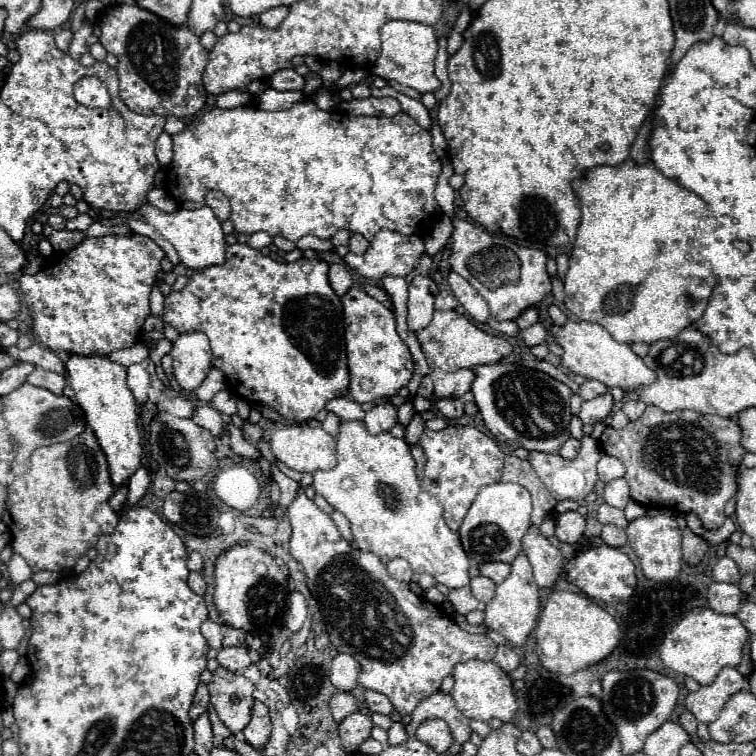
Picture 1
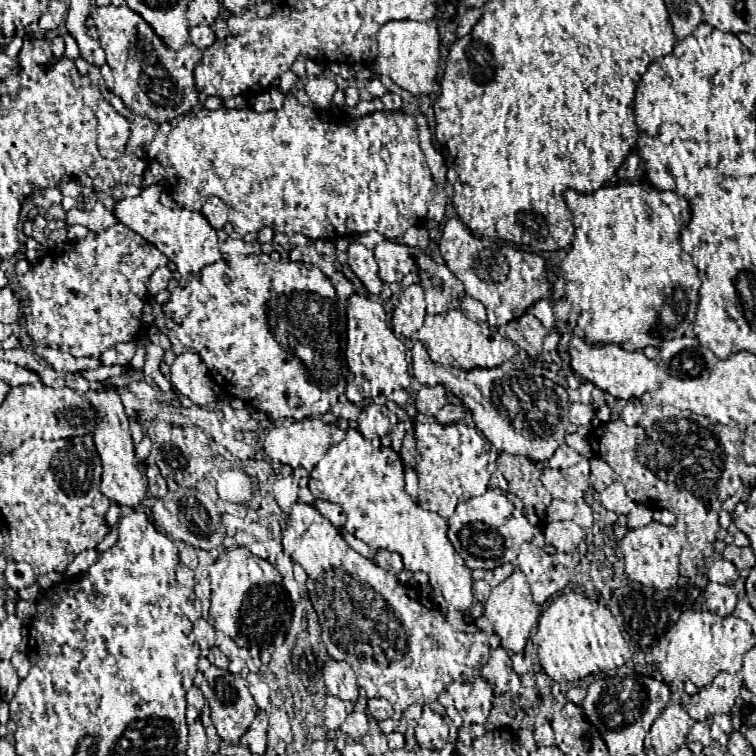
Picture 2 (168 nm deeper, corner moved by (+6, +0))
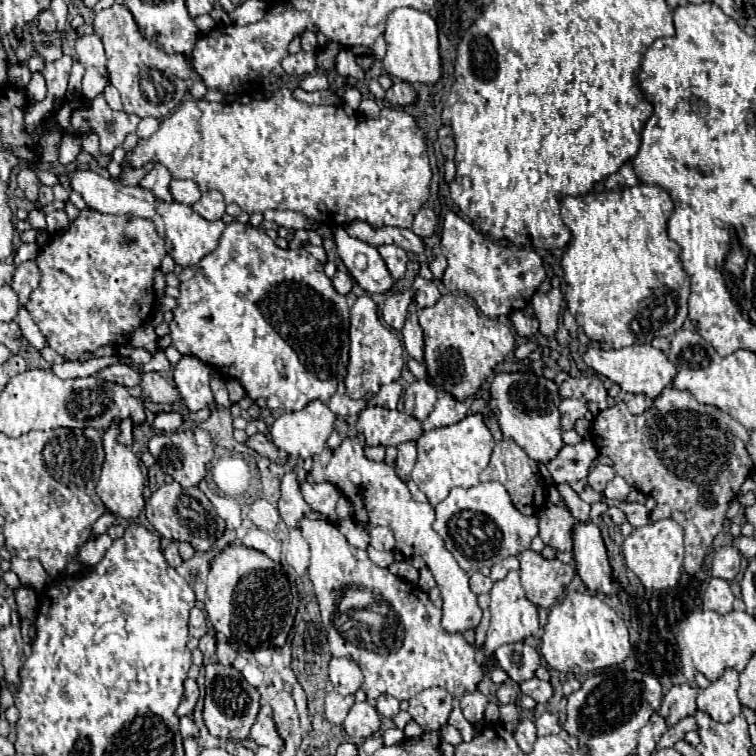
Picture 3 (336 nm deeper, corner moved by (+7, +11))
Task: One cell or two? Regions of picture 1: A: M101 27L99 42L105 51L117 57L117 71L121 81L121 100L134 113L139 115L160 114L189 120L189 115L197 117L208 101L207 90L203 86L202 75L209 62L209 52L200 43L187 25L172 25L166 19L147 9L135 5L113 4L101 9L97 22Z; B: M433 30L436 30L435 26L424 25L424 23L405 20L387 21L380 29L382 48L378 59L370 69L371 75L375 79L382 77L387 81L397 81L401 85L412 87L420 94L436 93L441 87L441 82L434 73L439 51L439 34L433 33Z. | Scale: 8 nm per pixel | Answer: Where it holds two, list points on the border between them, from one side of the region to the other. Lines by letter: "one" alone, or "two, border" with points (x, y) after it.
A: one
B: one

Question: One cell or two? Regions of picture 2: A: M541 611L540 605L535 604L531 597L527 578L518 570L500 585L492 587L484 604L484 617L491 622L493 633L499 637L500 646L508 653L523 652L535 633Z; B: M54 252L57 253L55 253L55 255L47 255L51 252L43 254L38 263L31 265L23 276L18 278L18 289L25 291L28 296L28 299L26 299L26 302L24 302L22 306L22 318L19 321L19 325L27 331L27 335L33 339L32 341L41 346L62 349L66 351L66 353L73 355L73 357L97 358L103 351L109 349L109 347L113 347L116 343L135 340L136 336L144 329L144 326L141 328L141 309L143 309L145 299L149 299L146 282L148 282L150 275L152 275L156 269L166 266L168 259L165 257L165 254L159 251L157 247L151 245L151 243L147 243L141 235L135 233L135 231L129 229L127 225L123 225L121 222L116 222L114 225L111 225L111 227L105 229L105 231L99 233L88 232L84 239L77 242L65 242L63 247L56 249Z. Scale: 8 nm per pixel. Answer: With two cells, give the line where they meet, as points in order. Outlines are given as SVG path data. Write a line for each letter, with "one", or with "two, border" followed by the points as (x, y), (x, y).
A: one
B: one

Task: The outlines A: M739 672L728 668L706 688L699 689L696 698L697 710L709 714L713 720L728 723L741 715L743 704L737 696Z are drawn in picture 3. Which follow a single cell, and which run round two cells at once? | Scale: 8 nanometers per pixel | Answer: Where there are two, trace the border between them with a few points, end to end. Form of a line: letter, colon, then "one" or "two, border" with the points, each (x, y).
A: one

